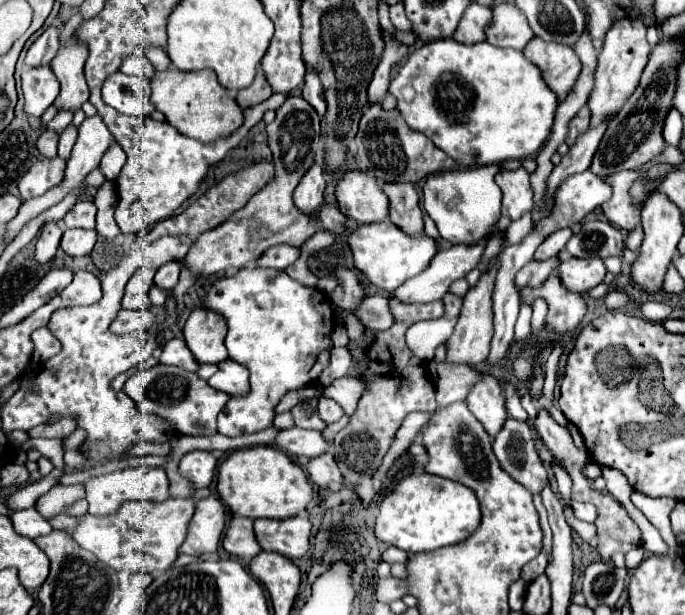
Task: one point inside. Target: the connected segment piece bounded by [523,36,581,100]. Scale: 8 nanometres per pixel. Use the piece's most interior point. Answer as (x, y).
(559, 64)

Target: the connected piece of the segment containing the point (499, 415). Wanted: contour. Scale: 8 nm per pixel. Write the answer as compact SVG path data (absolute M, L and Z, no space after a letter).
M485 376L483 380L479 380L467 396L467 406L473 412L473 416L477 416L477 420L483 424L483 428L489 432L491 440L495 440L497 432L501 432L505 420L509 418L497 378Z

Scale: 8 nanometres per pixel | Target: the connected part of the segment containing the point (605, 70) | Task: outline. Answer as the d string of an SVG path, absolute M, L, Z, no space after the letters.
M617 20L611 30L605 36L603 50L597 60L597 72L595 72L595 86L589 94L587 106L591 110L591 128L601 124L603 120L609 120L619 112L625 104L625 100L633 94L633 90L639 84L641 72L647 64L651 46L645 40L645 24L641 20Z

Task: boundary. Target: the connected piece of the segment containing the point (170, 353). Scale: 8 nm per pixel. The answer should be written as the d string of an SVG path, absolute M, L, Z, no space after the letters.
M173 338L163 346L163 354L161 354L161 364L173 364L173 366L181 366L185 370L197 372L199 364L197 360L193 360L193 354L189 352L187 344L183 338Z

